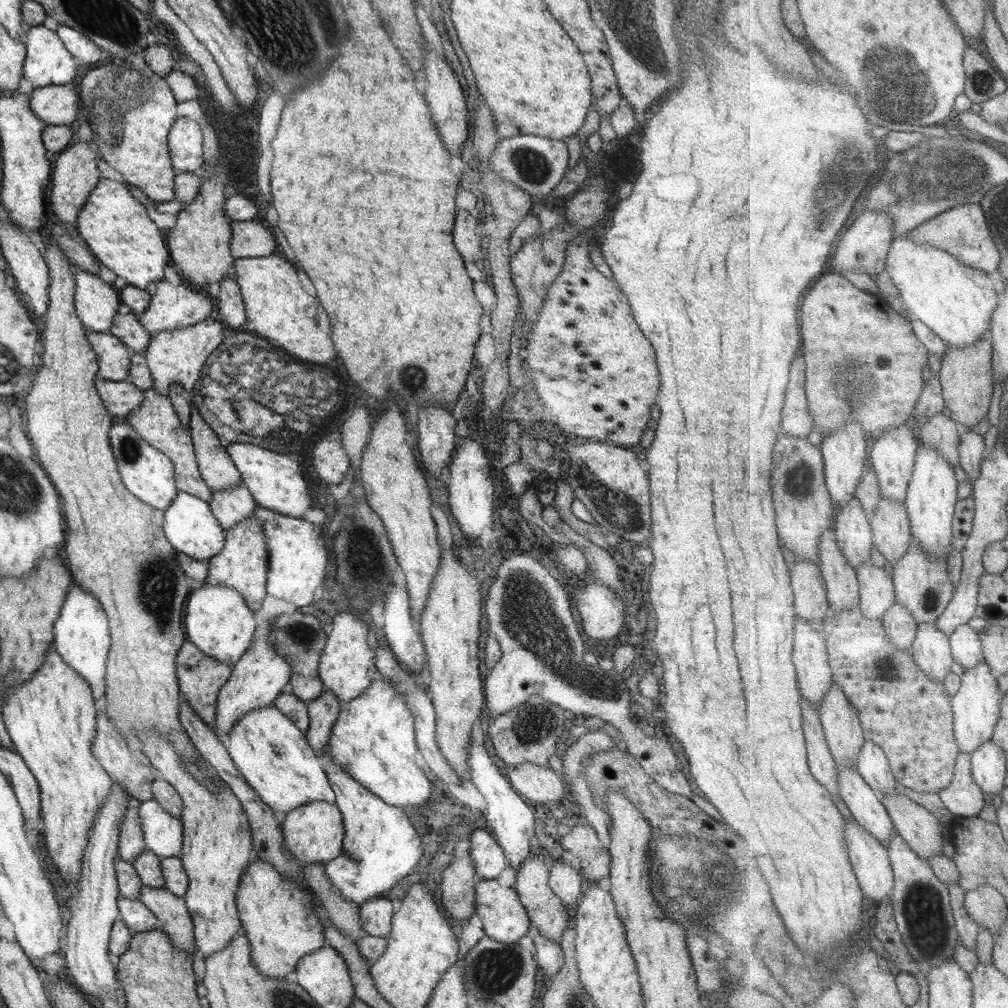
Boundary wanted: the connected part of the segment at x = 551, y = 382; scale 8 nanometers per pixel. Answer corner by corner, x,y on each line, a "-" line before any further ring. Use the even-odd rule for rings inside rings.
590,229
567,248
562,271
550,284
538,319
525,338
522,349
525,374
532,380
543,405
540,410
543,417
548,416
566,435
639,450
640,438
644,430
650,428
650,412
660,390
656,354
634,319
626,295
590,261
588,242
594,236
596,230

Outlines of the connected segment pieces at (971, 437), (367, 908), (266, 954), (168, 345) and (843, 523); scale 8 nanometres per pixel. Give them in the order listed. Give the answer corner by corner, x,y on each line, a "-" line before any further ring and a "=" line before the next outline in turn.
977,428
966,429
962,439
962,467
972,483
980,479
986,457
988,457
987,437
980,434
=
372,897
359,905
360,921
366,934
386,937
391,931
394,904
388,898
=
254,857
248,863
236,891
236,906
239,919
242,921
241,931
250,941
250,959
262,975
272,977
272,979
282,979
296,969
302,957
324,946
324,927
320,923
323,913
320,908
316,908
314,898
316,898
315,892
310,887
302,885
300,881
282,877
282,873
268,861
=
205,318
204,322
192,326
176,329
173,331
162,331
153,335
152,341
146,351
142,352
146,364
154,379
154,389
158,393
168,396
168,389
174,383
180,383
187,391
197,386
199,376
202,376
202,368
210,358
210,353
218,349
226,336
226,326
218,320
=
857,496
837,513
835,531
838,543
857,569
870,561
876,545
871,519
872,516
866,514
865,504

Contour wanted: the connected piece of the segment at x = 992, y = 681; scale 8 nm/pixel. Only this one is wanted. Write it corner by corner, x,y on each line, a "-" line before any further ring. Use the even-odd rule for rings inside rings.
982,661
978,667
965,671
962,690
954,698
956,706
956,730
958,743
965,754
977,752
982,745
994,740
997,727
1003,714
1003,701
1005,696
1001,690
999,678
992,674
992,665
988,661

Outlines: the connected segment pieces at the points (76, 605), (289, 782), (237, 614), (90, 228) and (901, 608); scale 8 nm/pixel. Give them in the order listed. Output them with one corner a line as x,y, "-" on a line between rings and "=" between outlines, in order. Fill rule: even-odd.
73,584
66,595
60,615
53,626
54,650
72,667
87,684
90,684
94,699
106,695
106,663
111,645
109,622
102,605
94,595
=
271,705
257,708
236,720
230,733
226,734
225,743
231,760
242,773
242,778
250,787
254,788
258,798
280,816
294,808
316,801
335,803
335,792
321,766
321,759
313,752
310,743
306,740
306,735
294,725
290,718
282,714
278,707
=
204,585
192,591
185,602
183,623
186,639
205,655
234,666
252,644
256,630
254,613
238,591
224,585
=
101,178
88,195
84,207
80,209
77,222
75,227
94,252
94,256
117,277
122,276
128,281
129,285
119,290
121,302
130,306
133,313
143,313
151,300
146,288
150,286
150,282
163,281
164,266
171,263
164,236
148,218
144,206
134,200
126,184
=
900,602
886,613
884,624
894,638
894,642
902,648
910,648
916,642
916,634
920,632
920,622
914,617
914,613

